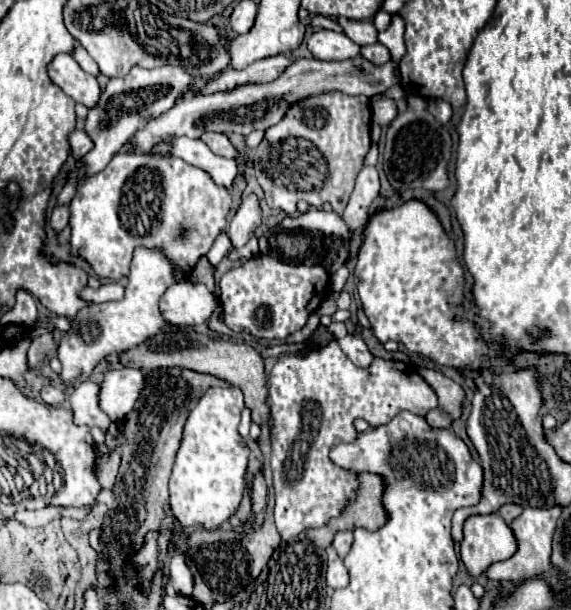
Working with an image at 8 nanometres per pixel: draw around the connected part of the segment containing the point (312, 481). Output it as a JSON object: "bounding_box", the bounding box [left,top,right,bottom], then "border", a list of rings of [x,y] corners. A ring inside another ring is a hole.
{"bounding_box":[268,343,436,541],"border":[[[328,343],[326,347],[312,349],[308,355],[282,355],[270,375],[268,375],[268,405],[272,413],[272,427],[270,427],[270,467],[274,477],[274,493],[276,493],[276,507],[274,507],[274,521],[278,533],[284,541],[296,537],[304,529],[322,527],[330,517],[342,513],[344,505],[354,499],[356,489],[356,473],[336,467],[328,451],[334,443],[354,441],[356,429],[354,419],[364,419],[370,426],[379,427],[391,421],[400,411],[410,411],[414,415],[426,415],[430,409],[436,407],[436,395],[430,385],[416,373],[416,369],[408,363],[400,361],[384,361],[374,359],[368,367],[354,365],[338,343]]]}

